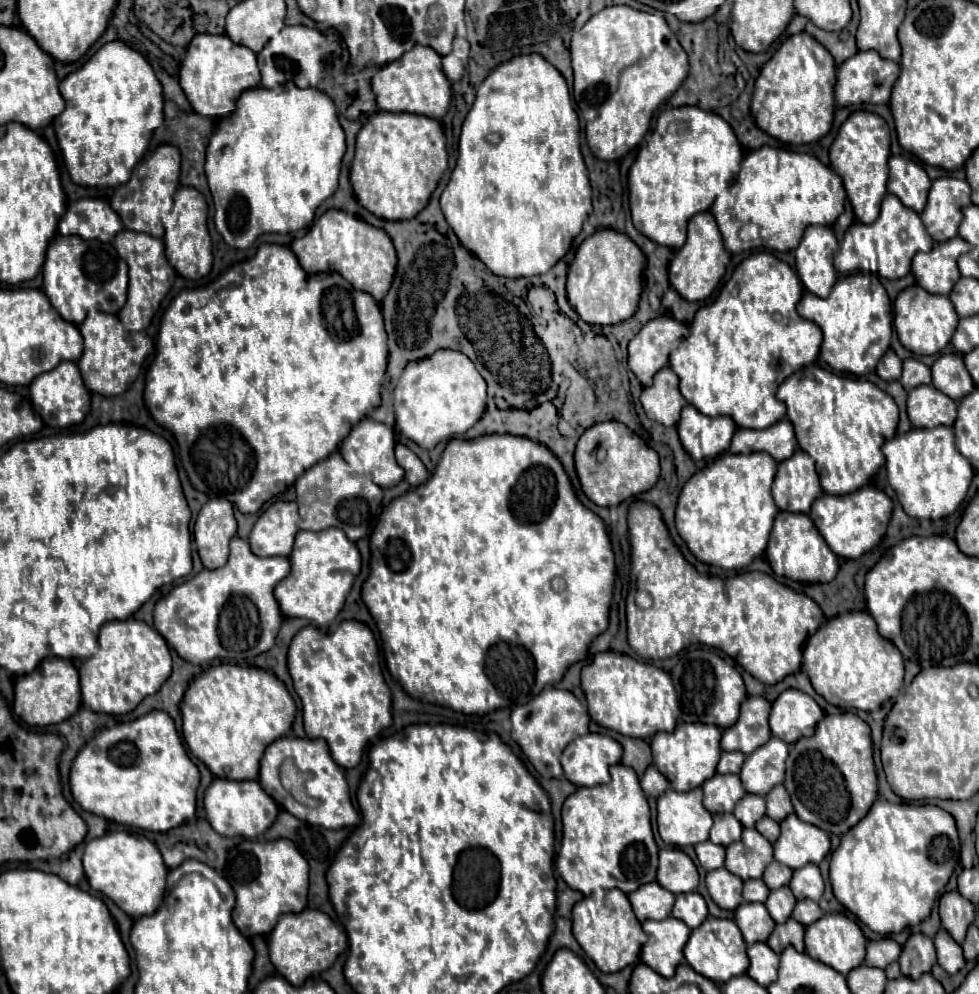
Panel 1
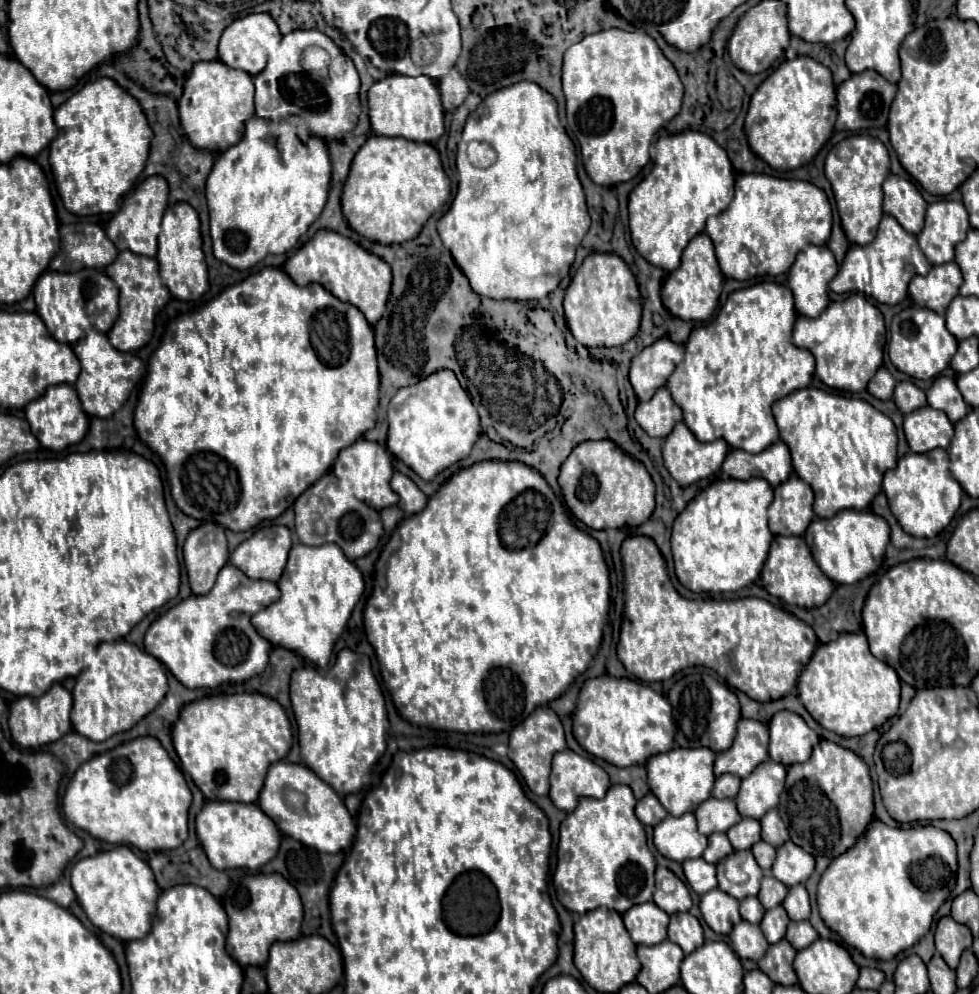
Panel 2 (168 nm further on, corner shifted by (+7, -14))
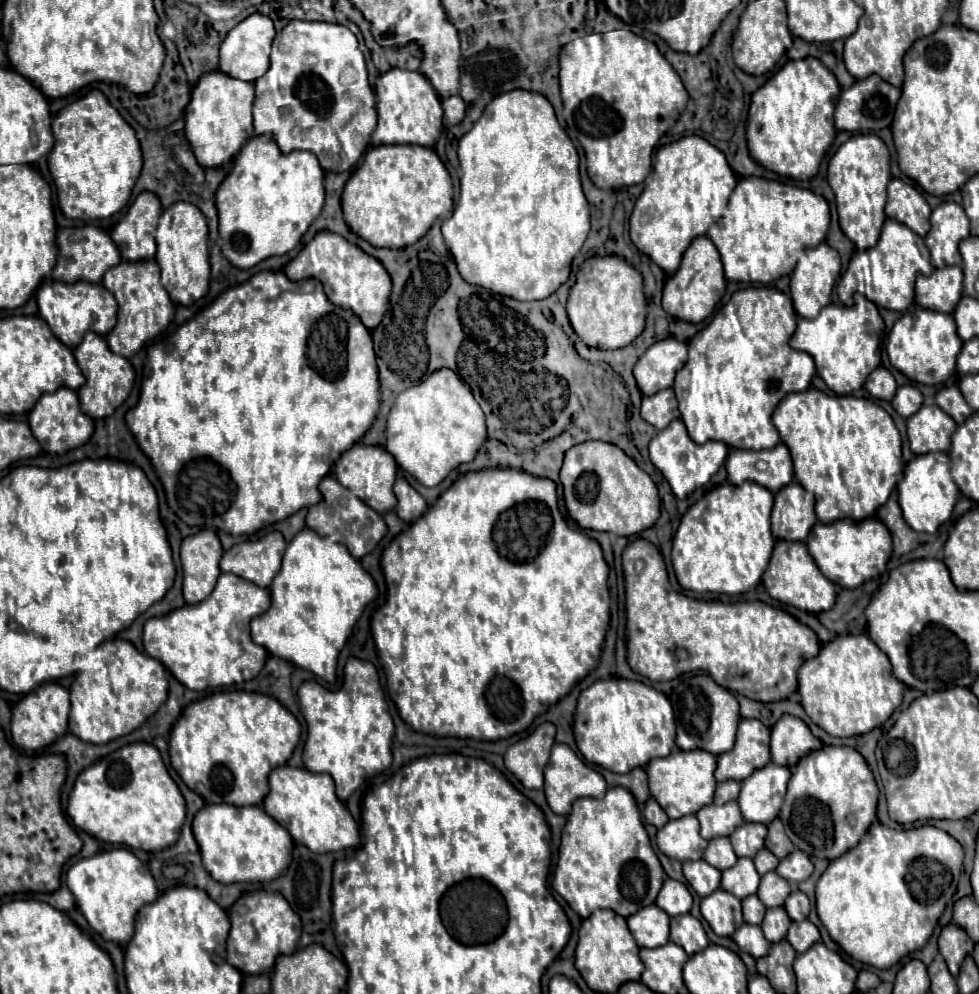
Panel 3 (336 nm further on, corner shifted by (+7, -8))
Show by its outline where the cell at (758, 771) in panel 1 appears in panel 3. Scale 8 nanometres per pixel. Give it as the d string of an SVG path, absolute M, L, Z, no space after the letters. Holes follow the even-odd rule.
M767 763L741 781L739 807L745 821L769 823L777 817L791 773L783 765Z

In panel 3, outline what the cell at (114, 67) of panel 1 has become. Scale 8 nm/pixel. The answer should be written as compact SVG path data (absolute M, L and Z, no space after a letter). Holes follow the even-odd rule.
M91 89L85 97L65 105L53 119L53 135L55 135L55 145L47 159L61 211L71 219L89 221L89 219L111 217L113 213L123 209L141 173L143 157L135 129L121 117L121 113L109 103L109 99L99 89Z

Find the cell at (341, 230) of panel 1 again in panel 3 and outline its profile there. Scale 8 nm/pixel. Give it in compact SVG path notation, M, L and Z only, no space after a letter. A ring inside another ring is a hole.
M333 231L317 233L299 251L299 255L285 265L283 271L291 281L301 281L307 277L319 279L325 287L329 301L333 301L339 307L351 309L357 317L361 317L367 329L377 327L383 319L383 313L387 311L389 293L391 293L391 279L387 269L381 265L381 261L377 261L375 257L369 257L357 245L345 241L345 237Z

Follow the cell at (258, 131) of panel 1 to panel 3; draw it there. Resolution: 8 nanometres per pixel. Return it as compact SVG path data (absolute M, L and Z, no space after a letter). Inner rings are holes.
M251 137L217 189L221 253L239 269L251 269L271 255L289 253L321 213L323 179L325 171L313 153L281 153L269 137Z

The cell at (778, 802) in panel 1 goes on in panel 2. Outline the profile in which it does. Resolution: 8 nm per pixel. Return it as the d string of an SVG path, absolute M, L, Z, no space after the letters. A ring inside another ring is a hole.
M769 811L769 815L761 819L761 839L773 847L781 847L789 839L787 827L777 811Z

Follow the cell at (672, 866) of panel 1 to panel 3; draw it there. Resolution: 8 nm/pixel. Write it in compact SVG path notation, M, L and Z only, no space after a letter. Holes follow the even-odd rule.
M665 879L663 881L663 887L657 895L657 905L671 917L675 915L683 915L683 913L689 913L691 905L693 905L693 897L689 893L689 889L675 881L675 879Z

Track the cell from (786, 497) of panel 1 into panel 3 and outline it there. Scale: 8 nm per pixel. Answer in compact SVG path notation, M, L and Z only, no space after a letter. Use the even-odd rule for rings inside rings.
M797 481L785 485L775 493L771 513L771 533L775 539L805 541L809 529L815 525L815 497Z

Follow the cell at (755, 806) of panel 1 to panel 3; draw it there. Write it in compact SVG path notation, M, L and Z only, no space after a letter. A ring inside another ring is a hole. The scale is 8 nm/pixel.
M743 821L729 839L737 857L753 857L765 845L765 835L767 835L765 825L753 825L749 821Z

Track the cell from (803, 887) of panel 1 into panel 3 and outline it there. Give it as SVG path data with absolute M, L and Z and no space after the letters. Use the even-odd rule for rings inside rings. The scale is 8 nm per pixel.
M799 889L791 891L791 895L785 901L785 911L789 913L789 917L793 921L803 921L803 919L807 919L809 909L811 909L811 905L809 905L807 895L803 891L799 891Z

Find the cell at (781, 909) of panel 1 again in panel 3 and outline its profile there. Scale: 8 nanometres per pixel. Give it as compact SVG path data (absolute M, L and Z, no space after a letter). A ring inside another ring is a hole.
M773 907L773 909L767 909L765 919L761 923L761 929L763 929L765 939L769 943L777 943L787 935L789 925L791 925L791 919L785 913L785 909L783 907Z

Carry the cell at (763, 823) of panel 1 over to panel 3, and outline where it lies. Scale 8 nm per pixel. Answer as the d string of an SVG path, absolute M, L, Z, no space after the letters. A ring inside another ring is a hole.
M761 849L761 853L757 853L753 857L753 861L755 861L755 867L757 867L759 875L765 875L767 871L773 871L779 865L777 857L773 857L773 853L769 853L769 849Z

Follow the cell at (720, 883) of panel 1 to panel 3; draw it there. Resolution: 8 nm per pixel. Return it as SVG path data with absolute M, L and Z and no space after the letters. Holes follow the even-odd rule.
M715 889L709 897L703 897L701 899L701 915L705 917L705 921L711 925L711 929L717 935L731 935L735 931L737 923L739 925L743 923L743 917L741 917L741 901L737 897L733 897L729 891L723 891L723 889Z

